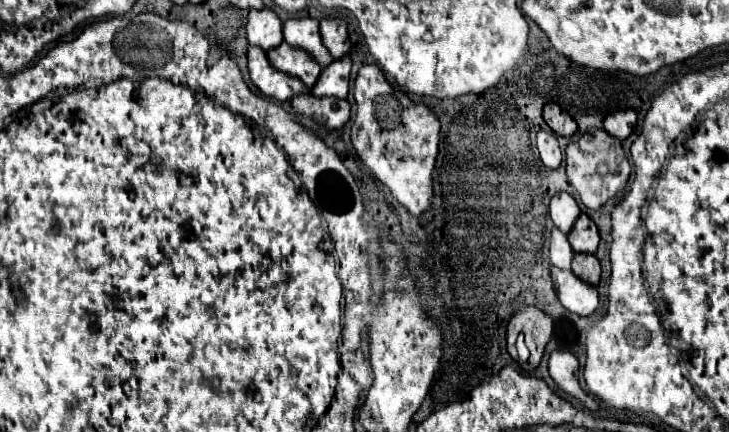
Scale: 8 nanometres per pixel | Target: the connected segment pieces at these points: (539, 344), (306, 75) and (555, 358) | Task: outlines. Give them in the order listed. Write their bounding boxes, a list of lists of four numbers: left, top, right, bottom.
[[507,306,553,372],[267,42,321,88],[549,348,597,410]]

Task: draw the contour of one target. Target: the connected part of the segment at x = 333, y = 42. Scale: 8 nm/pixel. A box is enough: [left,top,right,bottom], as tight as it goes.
[321,18,351,58]

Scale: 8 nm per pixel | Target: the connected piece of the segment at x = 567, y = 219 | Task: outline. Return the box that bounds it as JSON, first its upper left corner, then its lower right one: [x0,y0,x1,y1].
[549,192,581,234]

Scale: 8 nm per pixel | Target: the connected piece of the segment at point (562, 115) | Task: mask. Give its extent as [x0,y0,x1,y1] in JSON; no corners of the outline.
[543,102,577,136]

